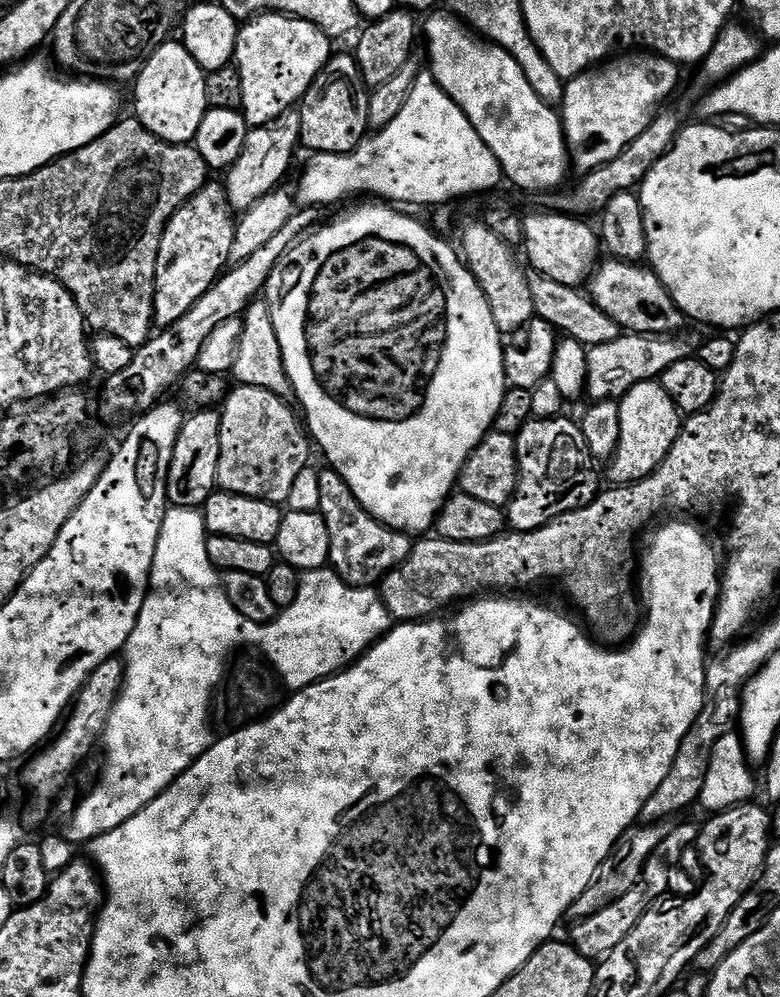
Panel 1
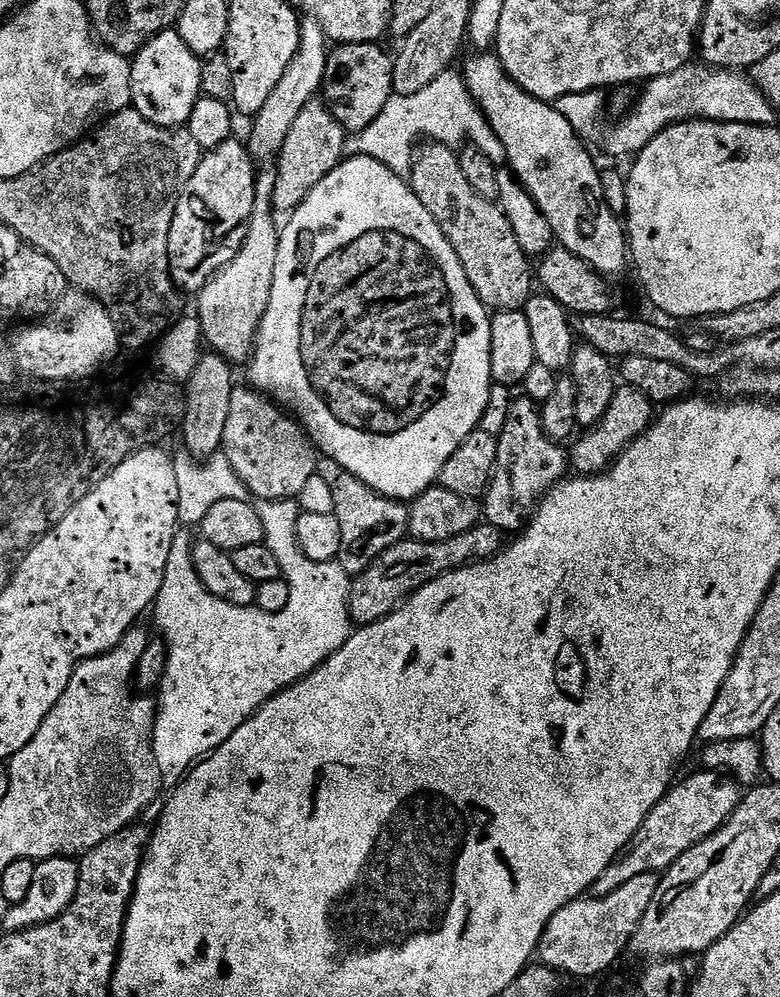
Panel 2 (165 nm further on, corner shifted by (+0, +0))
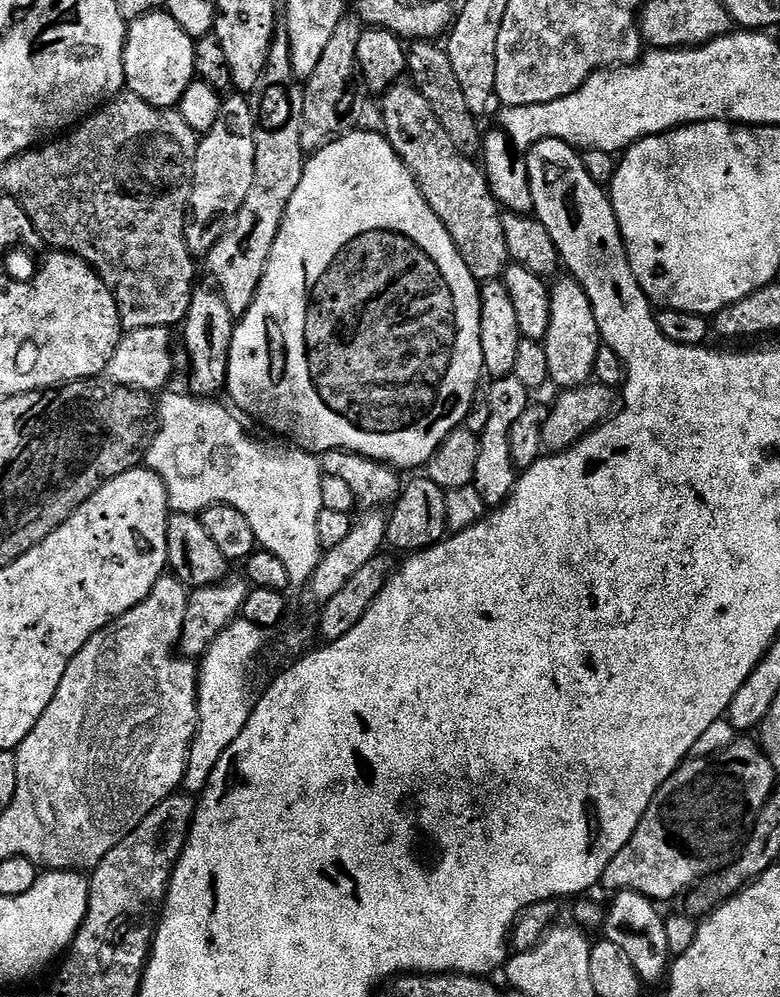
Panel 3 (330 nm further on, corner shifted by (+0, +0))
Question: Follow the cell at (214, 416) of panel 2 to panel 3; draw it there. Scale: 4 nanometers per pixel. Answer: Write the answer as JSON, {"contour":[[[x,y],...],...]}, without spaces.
{"contour":[[[197,287],[190,298],[190,310],[182,325],[184,348],[188,351],[188,376],[192,379],[191,395],[197,398],[216,398],[225,391],[228,383],[228,363],[232,335],[236,329],[230,306],[215,287]]]}

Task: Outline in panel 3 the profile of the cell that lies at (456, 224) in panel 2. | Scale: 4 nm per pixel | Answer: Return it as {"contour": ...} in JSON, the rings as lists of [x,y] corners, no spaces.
{"contour":[[[411,83],[393,84],[383,93],[382,100],[383,135],[387,136],[400,161],[416,179],[422,198],[426,198],[430,210],[438,214],[438,222],[446,226],[446,234],[450,234],[458,254],[462,254],[466,270],[474,274],[477,282],[501,279],[510,263],[506,238],[502,234],[502,209],[488,188],[488,179],[484,177],[481,165],[458,152],[426,98]]]}

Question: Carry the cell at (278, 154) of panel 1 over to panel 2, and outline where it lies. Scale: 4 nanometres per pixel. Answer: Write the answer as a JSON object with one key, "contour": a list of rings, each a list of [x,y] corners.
{"contour":[[[311,18],[305,19],[300,25],[300,45],[290,66],[286,66],[286,74],[282,74],[282,82],[274,86],[274,94],[266,98],[266,106],[262,106],[262,110],[251,121],[252,133],[246,136],[246,143],[253,161],[261,162],[260,160],[268,160],[271,156],[272,159],[279,157],[286,142],[286,134],[290,134],[290,126],[294,126],[294,118],[298,118],[302,106],[317,99],[316,91],[325,87],[329,51],[330,41],[320,23]]]}

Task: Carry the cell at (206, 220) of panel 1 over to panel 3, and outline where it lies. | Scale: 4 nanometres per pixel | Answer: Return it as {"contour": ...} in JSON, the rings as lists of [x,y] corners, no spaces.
{"contour":[[[228,94],[220,101],[220,109],[218,110],[218,122],[214,122],[214,126],[209,132],[203,133],[199,137],[196,146],[196,161],[192,167],[192,193],[188,199],[188,217],[184,220],[184,229],[186,230],[186,246],[192,251],[193,257],[207,257],[208,251],[211,250],[218,242],[218,238],[222,238],[224,229],[229,223],[230,218],[235,218],[238,210],[242,206],[242,202],[246,200],[246,194],[250,194],[250,186],[254,182],[254,130],[256,129],[256,113],[252,106],[252,101],[244,94]]]}

